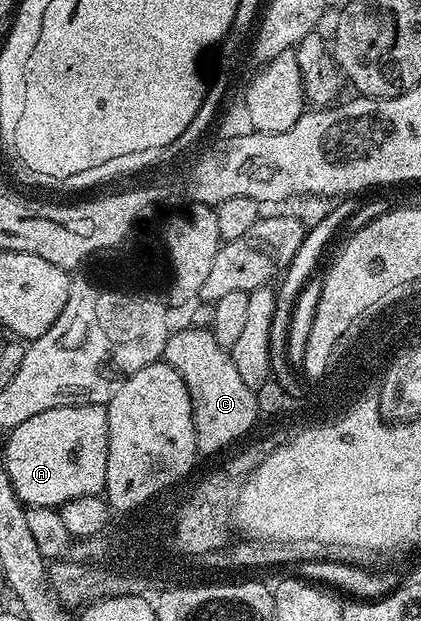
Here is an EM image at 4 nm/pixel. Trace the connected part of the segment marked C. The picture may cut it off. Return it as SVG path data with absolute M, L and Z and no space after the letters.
M210 327L183 328L180 332L172 331L165 342L162 359L169 366L173 366L173 370L177 370L177 374L181 374L181 378L189 390L195 418L197 446L204 457L211 456L214 452L229 447L234 440L241 439L254 426L255 419L260 419L261 413L255 401L256 389L245 386L245 382L241 382L241 373L238 372L237 366L233 366L230 351L221 347Z

